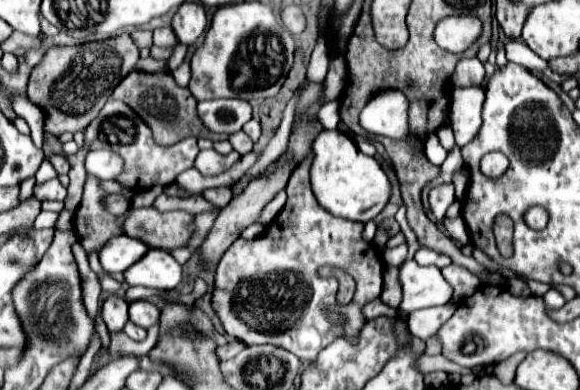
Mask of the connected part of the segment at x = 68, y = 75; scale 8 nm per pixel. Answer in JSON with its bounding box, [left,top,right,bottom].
[28,34,138,134]

